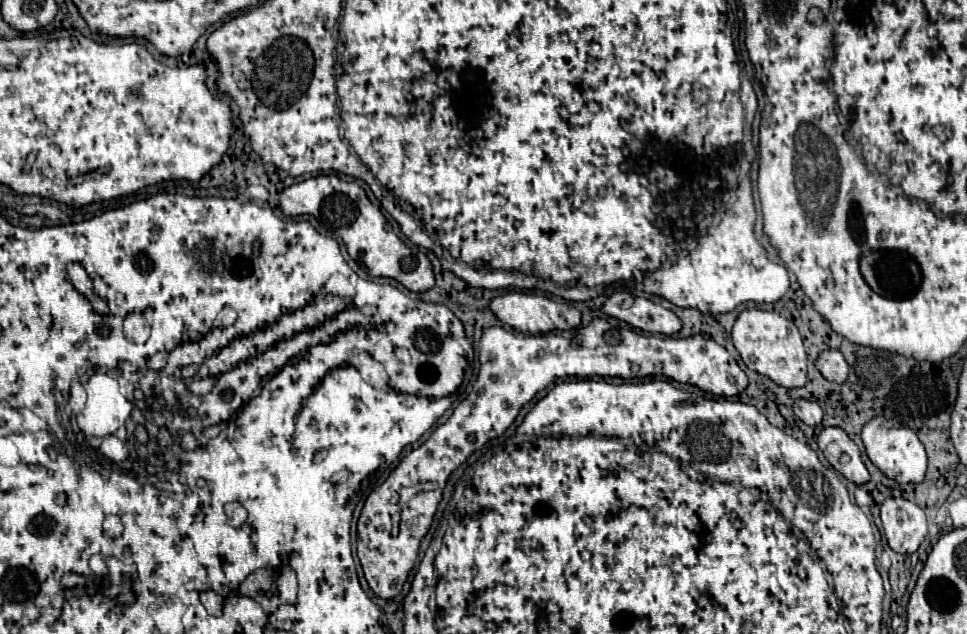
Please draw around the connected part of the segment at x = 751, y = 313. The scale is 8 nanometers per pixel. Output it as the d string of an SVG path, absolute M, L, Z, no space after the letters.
M749 308L739 314L733 326L733 346L747 368L771 378L783 388L799 388L807 382L807 354L795 324L775 312Z

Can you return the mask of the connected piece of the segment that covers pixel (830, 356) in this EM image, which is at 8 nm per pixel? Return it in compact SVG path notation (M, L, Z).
M823 350L817 356L815 366L823 374L825 380L837 382L837 384L843 384L847 378L847 372L849 372L849 366L839 350Z

